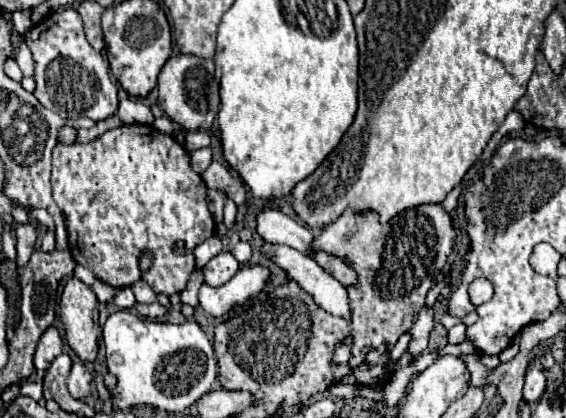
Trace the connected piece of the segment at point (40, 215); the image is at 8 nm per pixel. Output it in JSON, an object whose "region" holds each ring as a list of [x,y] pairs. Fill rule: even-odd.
{"region":[[[31,209],[30,216],[37,222],[44,224],[48,230],[52,231],[55,229],[54,221],[45,209]]]}

